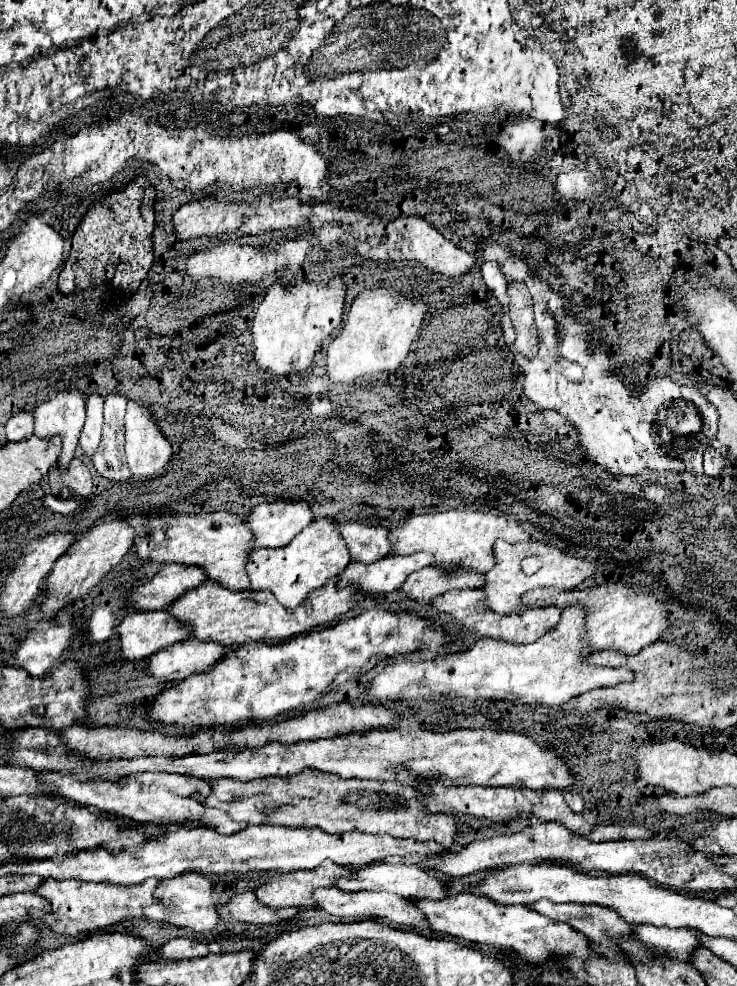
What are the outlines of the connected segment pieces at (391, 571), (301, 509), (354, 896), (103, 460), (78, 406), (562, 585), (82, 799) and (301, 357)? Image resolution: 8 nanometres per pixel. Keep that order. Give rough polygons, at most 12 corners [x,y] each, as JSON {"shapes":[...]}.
{"shapes":[[[432,555],[386,557],[370,565],[350,561],[336,589],[390,593]],[[262,503],[244,519],[252,549],[284,547],[310,521],[308,503]],[[316,891],[316,907],[348,919],[430,929],[416,903],[392,893]],[[124,397],[104,401],[102,441],[92,463],[108,481],[130,479]],[[60,393],[34,409],[34,435],[62,437],[56,469],[68,467],[86,397]],[[538,541],[494,543],[484,605],[512,613],[538,587],[580,585],[594,565]],[[48,775],[52,791],[146,825],[232,835],[246,823],[206,807],[212,785],[184,775],[120,783]],[[278,281],[252,323],[254,363],[302,377],[340,327],[344,283]]]}

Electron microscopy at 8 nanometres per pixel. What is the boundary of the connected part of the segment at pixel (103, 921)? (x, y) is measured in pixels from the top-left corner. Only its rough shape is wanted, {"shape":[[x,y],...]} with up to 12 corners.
{"shape":[[44,879],[56,933],[146,919],[160,879],[136,887]]}

